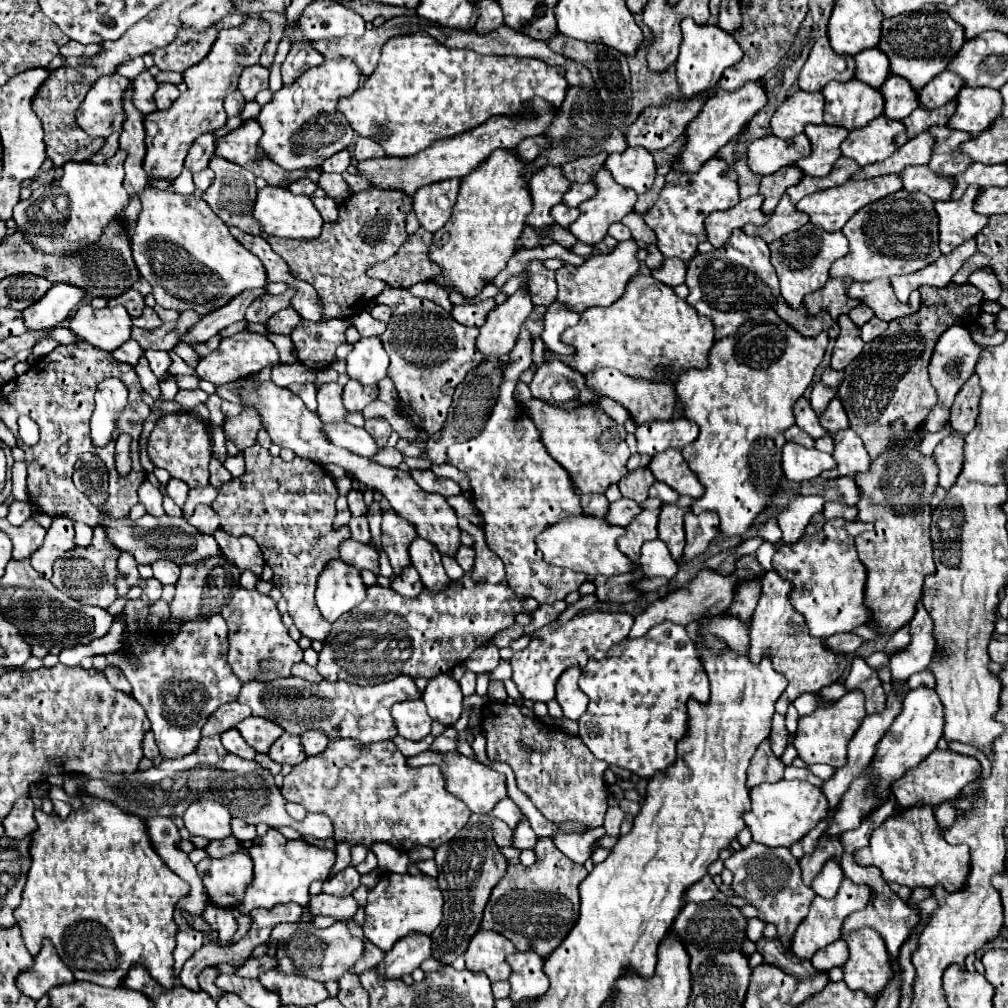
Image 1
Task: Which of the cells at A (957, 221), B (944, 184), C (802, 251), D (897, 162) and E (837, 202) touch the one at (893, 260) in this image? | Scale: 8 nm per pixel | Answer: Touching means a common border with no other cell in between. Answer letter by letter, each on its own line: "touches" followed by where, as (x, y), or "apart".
A: touches (937, 227)
B: touches (918, 192)
C: touches (843, 255)
D: apart
E: touches (869, 203)

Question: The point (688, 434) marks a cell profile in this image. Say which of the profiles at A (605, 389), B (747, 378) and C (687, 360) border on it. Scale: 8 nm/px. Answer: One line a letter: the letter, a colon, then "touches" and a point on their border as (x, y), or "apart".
A: touches (654, 420)
B: touches (698, 431)
C: apart

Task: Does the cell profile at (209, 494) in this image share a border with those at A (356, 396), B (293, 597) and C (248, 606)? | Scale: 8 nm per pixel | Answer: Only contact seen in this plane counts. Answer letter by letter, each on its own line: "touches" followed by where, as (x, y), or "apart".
A: apart
B: touches (216, 496)
C: apart

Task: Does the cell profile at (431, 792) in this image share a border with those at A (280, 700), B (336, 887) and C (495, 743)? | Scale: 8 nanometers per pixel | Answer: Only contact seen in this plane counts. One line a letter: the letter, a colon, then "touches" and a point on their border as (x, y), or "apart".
A: touches (362, 742)
B: touches (339, 870)
C: apart

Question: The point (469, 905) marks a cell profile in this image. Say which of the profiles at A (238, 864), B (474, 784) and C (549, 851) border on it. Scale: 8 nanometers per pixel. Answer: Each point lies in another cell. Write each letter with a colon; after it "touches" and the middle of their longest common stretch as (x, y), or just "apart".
A: apart
B: touches (481, 813)
C: touches (490, 896)

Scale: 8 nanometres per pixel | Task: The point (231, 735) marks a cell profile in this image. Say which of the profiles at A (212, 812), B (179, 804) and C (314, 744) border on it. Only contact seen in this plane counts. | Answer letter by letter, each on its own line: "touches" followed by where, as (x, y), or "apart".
A: apart
B: touches (230, 751)
C: apart

